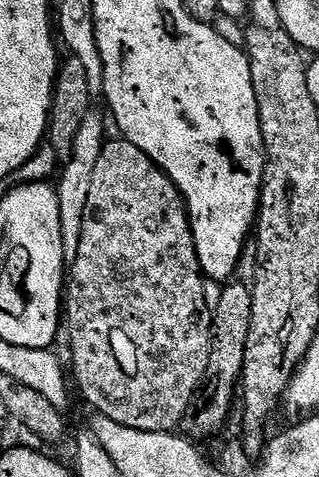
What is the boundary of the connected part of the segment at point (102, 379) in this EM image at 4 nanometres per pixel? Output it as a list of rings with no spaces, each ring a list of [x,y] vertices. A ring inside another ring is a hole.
[[[123,138],[109,139],[105,143],[102,154],[98,154],[98,166],[94,166],[94,183],[90,185],[90,195],[86,201],[86,218],[82,218],[82,238],[78,242],[78,258],[74,258],[70,262],[70,271],[66,276],[66,332],[68,328],[68,340],[66,347],[72,352],[70,361],[70,372],[74,377],[74,384],[80,387],[80,392],[96,407],[95,411],[101,416],[110,418],[114,422],[118,422],[122,426],[130,426],[130,430],[142,430],[143,432],[176,432],[184,423],[184,415],[190,406],[190,402],[196,397],[196,392],[200,388],[202,378],[206,374],[206,362],[210,362],[210,330],[212,329],[212,310],[206,306],[206,299],[203,293],[205,275],[200,271],[200,263],[198,262],[198,254],[194,246],[194,238],[192,237],[192,223],[188,220],[188,208],[184,205],[184,197],[180,191],[174,186],[174,182],[164,169],[159,168],[146,154],[142,154],[142,150],[138,150],[138,146],[134,146],[130,141]]]

